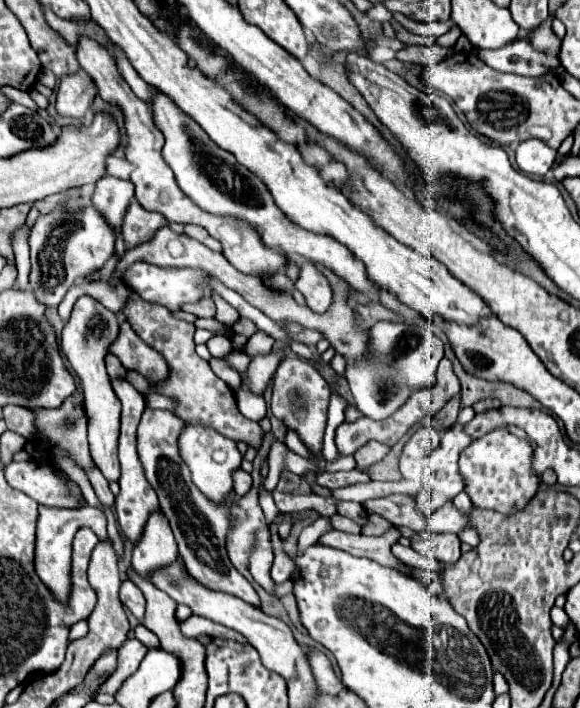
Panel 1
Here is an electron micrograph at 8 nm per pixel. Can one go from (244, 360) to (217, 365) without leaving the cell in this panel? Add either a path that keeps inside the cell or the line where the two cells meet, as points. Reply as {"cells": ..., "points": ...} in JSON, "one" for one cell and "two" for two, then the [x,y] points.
{"cells":"two","points":[[221,358],[221,360],[224,360],[224,363],[227,363],[231,368],[237,370],[237,372],[240,374],[240,377],[244,380]]}

